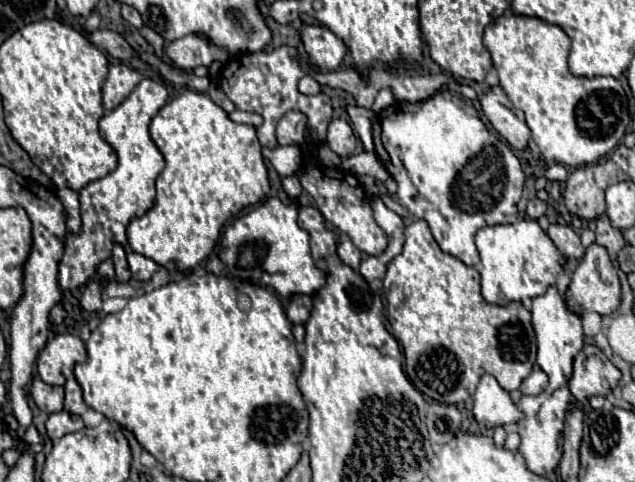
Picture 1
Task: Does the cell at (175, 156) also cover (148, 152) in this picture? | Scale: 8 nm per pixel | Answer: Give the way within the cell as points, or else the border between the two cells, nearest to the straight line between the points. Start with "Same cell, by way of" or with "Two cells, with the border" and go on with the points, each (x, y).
Two cells, with the border (152, 208), (156, 202), (156, 179), (164, 170), (165, 159), (156, 143), (152, 141), (149, 126), (152, 119), (158, 114), (158, 111), (169, 100)

